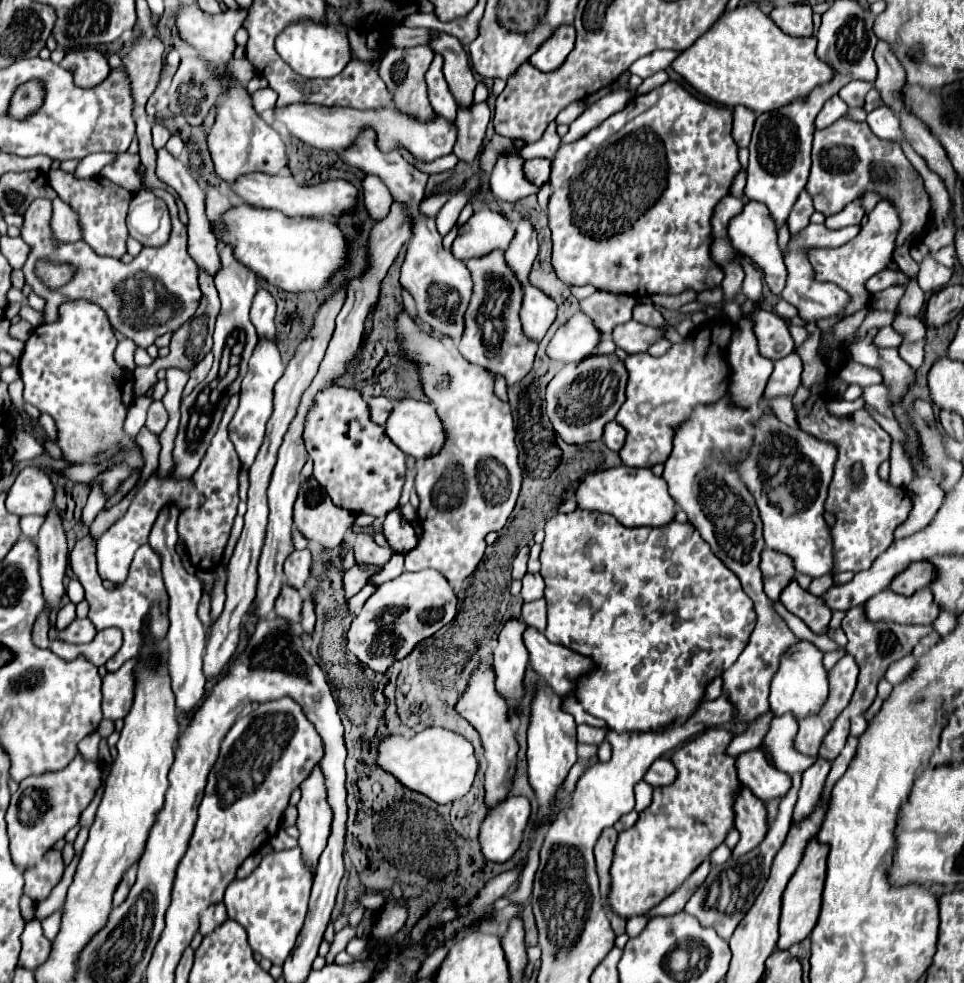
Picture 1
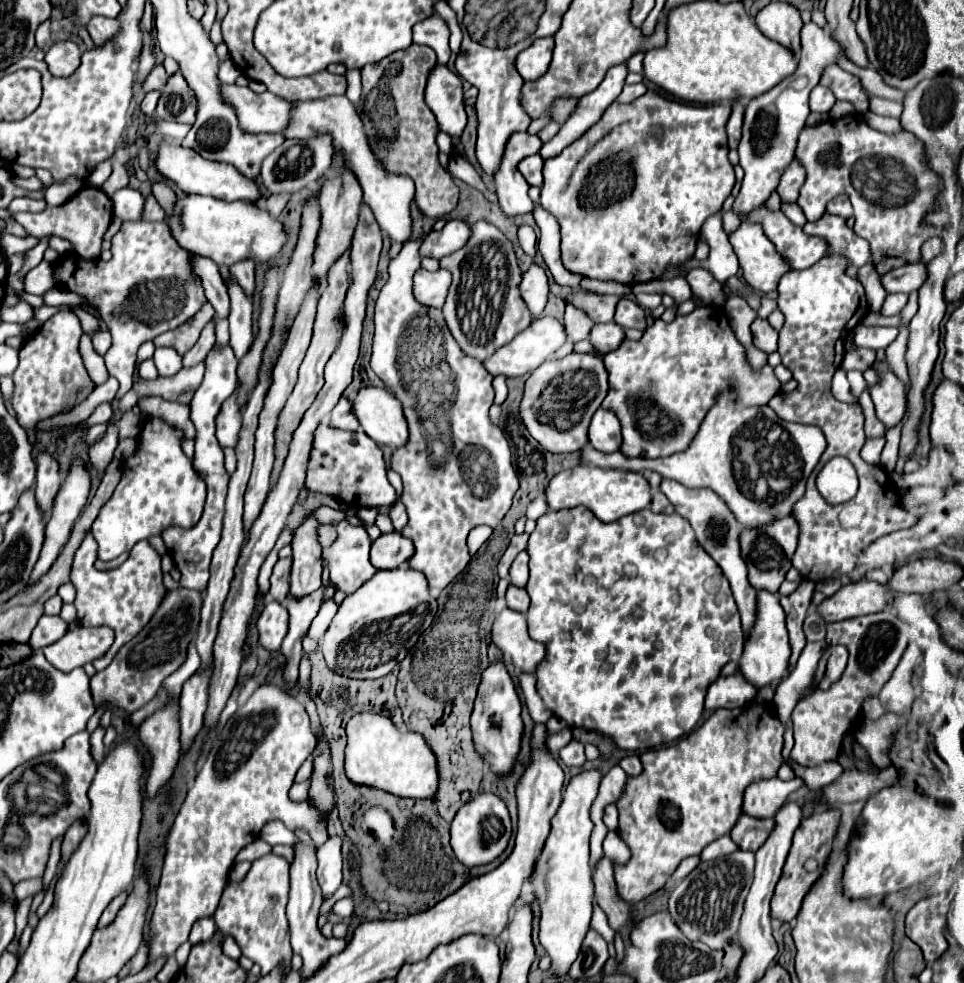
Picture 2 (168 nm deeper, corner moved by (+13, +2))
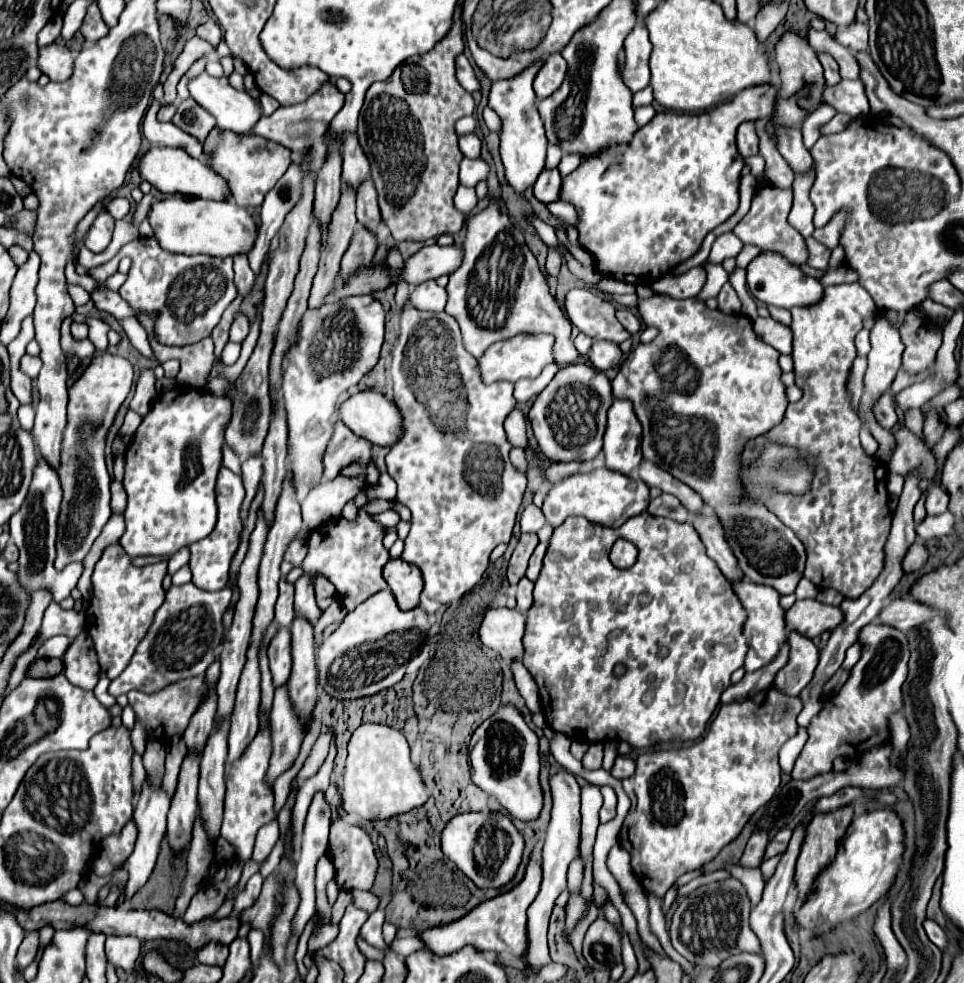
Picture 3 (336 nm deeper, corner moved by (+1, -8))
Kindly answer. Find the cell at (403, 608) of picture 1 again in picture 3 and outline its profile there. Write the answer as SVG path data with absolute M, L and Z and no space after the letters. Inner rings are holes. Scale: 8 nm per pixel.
M390 590L376 592L356 610L348 612L340 628L318 648L318 684L338 700L364 698L392 688L404 678L408 660L420 654L430 626L422 606L400 610Z

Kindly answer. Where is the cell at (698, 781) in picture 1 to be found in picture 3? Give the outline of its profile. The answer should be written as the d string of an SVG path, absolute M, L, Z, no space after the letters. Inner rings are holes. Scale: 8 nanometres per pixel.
M772 686L770 690L760 692L760 694L748 698L748 700L744 700L744 702L722 704L720 710L718 710L718 716L714 718L714 722L710 724L710 728L706 730L706 734L704 734L696 744L692 744L692 746L688 746L688 748L680 748L680 750L650 750L650 752L642 752L642 754L636 758L636 774L630 776L630 778L626 778L626 780L622 780L624 790L626 790L626 794L628 794L630 800L632 800L632 808L630 808L630 812L628 812L626 820L624 820L624 826L622 826L622 830L620 830L620 846L630 852L634 872L636 872L636 876L640 878L642 886L644 886L648 892L652 892L654 896L662 898L662 896L676 884L676 880L678 880L682 874L686 874L686 872L690 872L690 870L698 870L698 868L702 868L704 864L712 862L724 846L728 846L730 842L734 842L734 840L740 836L740 832L744 830L746 822L752 818L752 814L754 814L758 808L762 808L768 800L772 800L772 796L776 794L776 790L778 790L778 786L780 786L778 752L780 752L782 744L796 734L796 730L798 730L796 716L800 714L800 710L802 710L800 698L786 696L786 694L782 694L780 690L776 690L776 688Z

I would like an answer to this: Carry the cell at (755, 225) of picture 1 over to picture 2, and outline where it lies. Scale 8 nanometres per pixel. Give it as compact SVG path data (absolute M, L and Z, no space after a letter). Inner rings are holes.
M740 216L740 228L730 236L730 242L740 260L744 280L758 292L776 290L778 280L792 270L788 260L766 238L762 226L746 222L746 216Z

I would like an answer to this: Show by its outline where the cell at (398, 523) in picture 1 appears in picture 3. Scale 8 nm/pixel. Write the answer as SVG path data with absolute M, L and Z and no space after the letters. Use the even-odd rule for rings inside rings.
M400 558L390 560L384 566L384 580L388 582L388 588L394 592L396 602L402 610L410 610L418 606L424 580L420 576L420 570L414 564L408 564L406 560Z

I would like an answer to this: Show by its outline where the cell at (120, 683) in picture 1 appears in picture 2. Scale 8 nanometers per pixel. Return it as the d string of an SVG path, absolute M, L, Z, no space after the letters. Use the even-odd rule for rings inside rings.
M166 590L166 596L162 598L152 620L136 634L136 638L132 638L118 650L116 658L110 662L106 670L96 672L90 678L90 690L96 706L100 706L102 702L114 702L126 712L136 712L146 702L150 702L158 692L160 684L184 664L188 646L194 640L200 624L200 608L200 590Z

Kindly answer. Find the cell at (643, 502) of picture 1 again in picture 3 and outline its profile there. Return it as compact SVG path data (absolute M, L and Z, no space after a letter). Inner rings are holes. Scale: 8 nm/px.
M598 468L586 474L574 474L558 484L554 484L544 500L542 512L554 528L560 526L568 516L584 516L590 522L598 522L608 528L618 528L628 518L642 514L650 504L650 488L638 478L628 478L626 474Z

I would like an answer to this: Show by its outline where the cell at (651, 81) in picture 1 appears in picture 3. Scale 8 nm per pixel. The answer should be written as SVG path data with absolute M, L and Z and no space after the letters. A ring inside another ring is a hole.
M636 106L636 108L634 108L634 116L636 116L636 124L638 124L638 126L648 124L654 114L656 114L654 106Z

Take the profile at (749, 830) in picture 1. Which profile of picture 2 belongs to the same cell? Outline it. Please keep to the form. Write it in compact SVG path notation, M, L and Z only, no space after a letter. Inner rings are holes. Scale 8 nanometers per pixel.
M742 814L736 826L732 828L730 836L742 850L756 852L766 842L770 832L774 830L774 824L776 824L774 818L756 820L756 818L748 818L746 814Z

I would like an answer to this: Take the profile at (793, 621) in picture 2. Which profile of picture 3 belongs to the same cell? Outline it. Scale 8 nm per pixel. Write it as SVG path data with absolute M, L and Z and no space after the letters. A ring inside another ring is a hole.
M790 632L788 636L788 646L790 646L790 656L786 666L776 674L774 686L788 694L788 696L798 696L800 690L812 680L814 670L818 666L818 648L814 642L800 632Z

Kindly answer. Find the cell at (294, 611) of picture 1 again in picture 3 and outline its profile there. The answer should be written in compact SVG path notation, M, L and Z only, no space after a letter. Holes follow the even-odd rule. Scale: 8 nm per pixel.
M280 628L268 644L268 660L274 684L280 686L288 680L292 670L292 634L288 628Z

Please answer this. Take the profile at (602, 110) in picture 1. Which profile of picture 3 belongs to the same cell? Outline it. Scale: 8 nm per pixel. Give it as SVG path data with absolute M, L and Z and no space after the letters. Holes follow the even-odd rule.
M562 156L560 164L558 164L558 170L560 170L562 176L566 176L566 174L570 174L572 170L576 170L578 164L580 164L580 156Z

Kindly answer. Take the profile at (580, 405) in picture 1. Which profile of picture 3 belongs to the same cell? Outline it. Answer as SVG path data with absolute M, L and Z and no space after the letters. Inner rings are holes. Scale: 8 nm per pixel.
M570 364L564 366L554 380L536 396L528 420L540 450L554 462L594 460L602 450L602 436L606 430L606 414L612 406L612 382L610 378L588 366Z

